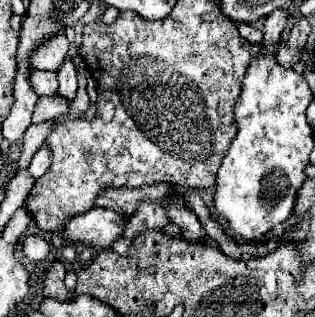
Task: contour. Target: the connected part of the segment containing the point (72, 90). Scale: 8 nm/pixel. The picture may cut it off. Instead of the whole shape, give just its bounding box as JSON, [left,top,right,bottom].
[58,58,78,102]

